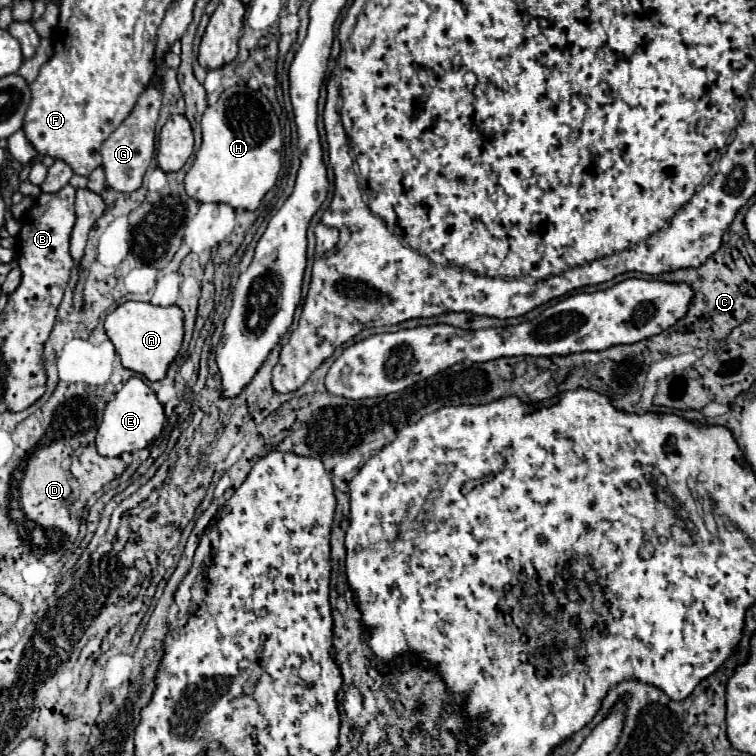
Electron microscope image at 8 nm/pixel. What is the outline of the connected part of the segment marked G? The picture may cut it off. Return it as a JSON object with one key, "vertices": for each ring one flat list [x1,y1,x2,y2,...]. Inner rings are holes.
{"vertices":[[148,86,146,92,140,96,136,108,130,112,130,116,108,136,108,140,102,144,102,170,106,174,106,184,116,192,134,192,142,186,144,172,152,160,154,154,154,128,158,120,158,110,162,104,162,90]]}

